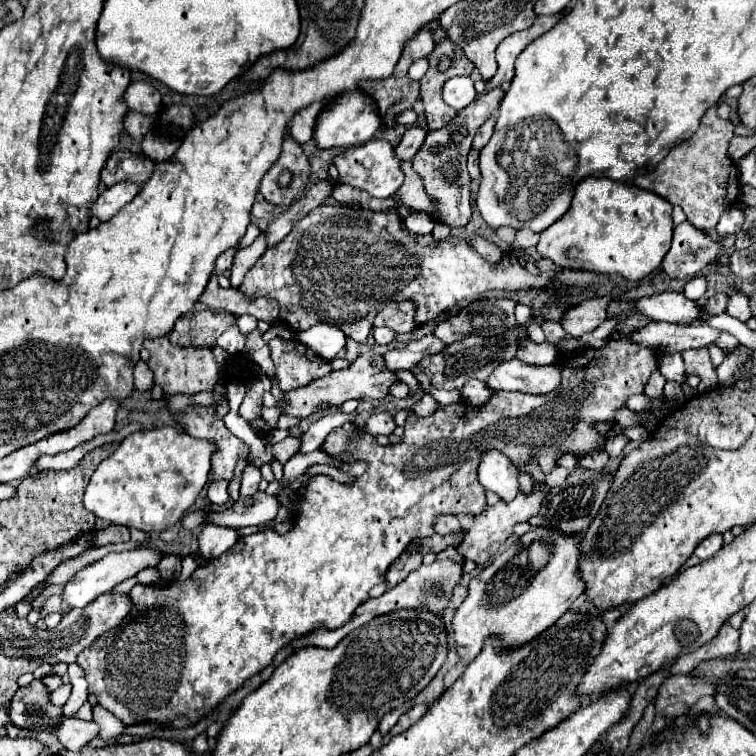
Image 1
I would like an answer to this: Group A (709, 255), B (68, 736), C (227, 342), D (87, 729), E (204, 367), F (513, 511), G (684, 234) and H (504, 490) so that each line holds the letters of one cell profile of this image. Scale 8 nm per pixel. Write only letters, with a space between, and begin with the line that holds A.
A G
B D
C
E
F
H

